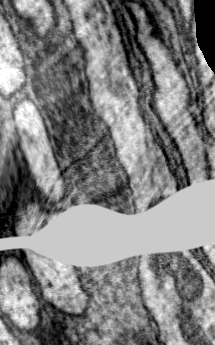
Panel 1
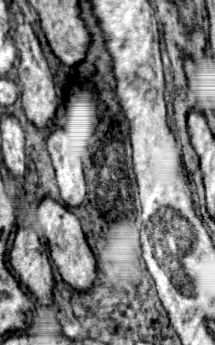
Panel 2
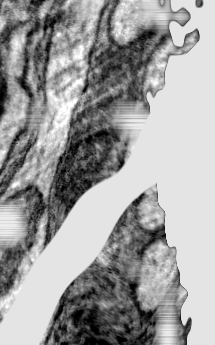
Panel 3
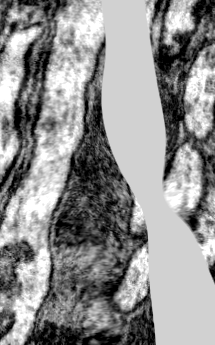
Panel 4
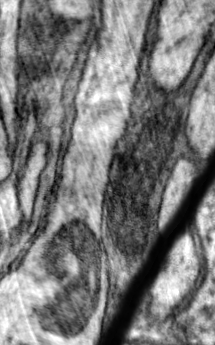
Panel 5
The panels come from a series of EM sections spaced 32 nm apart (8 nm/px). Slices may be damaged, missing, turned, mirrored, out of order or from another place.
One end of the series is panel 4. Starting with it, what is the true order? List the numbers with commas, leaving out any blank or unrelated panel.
4, 1, 3, 2, 5

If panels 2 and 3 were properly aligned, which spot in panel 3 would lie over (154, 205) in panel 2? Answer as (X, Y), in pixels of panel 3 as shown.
(41, 183)

